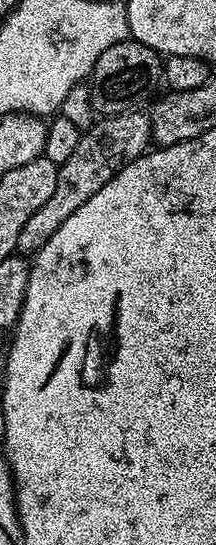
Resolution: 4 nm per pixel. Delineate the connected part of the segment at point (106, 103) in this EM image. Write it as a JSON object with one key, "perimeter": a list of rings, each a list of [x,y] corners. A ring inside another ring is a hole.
{"perimeter":[[[131,40],[110,44],[110,48],[106,48],[102,56],[98,56],[98,64],[94,64],[90,75],[92,103],[97,115],[100,116],[125,114],[131,110],[141,109],[145,105],[143,102],[147,103],[157,93],[155,90],[161,89],[161,86],[161,55],[146,44]]]}

